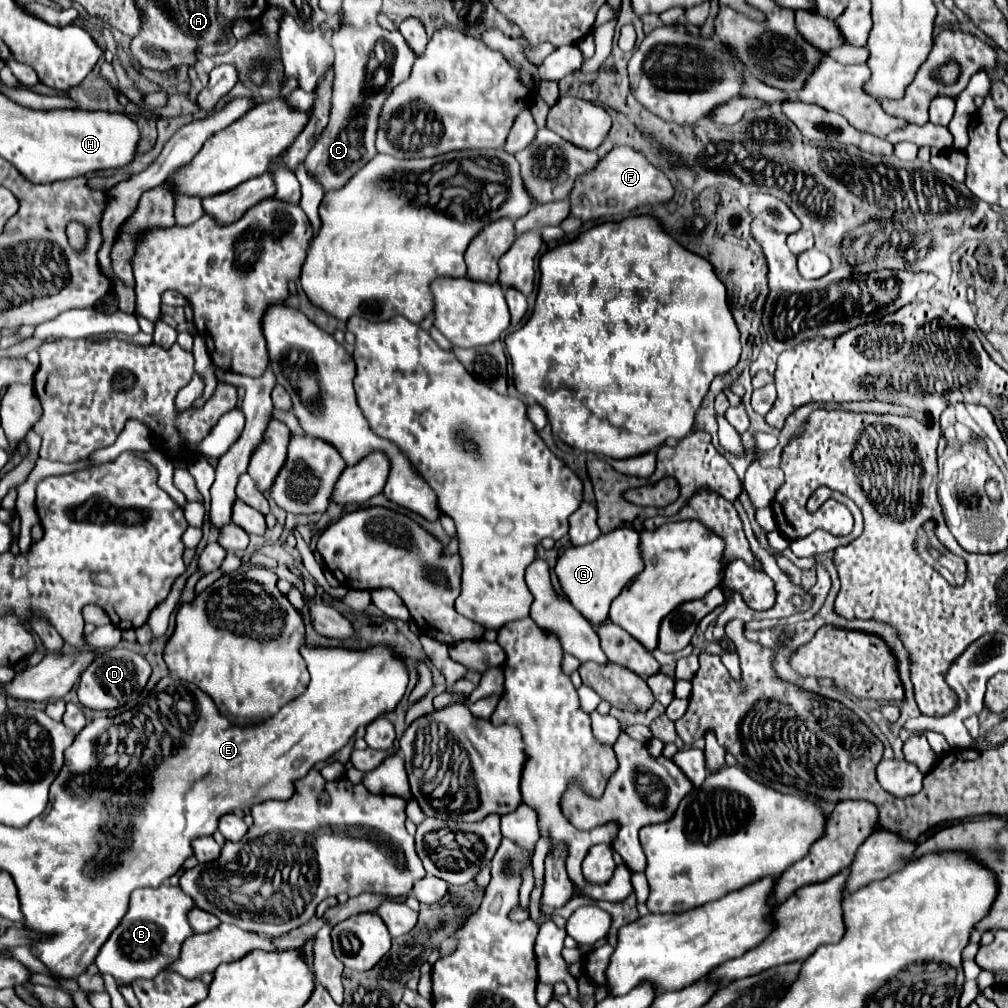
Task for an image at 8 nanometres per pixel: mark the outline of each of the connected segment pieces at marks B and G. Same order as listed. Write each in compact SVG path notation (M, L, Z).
M163 882L159 888L139 888L131 894L127 916L111 932L103 944L95 966L103 974L111 974L119 982L131 982L135 978L155 978L161 970L171 966L181 952L183 940L191 938L195 930L187 924L187 912L195 906L179 886Z
M617 528L609 534L601 534L595 542L585 546L567 548L555 566L559 584L569 602L587 618L591 624L603 624L609 614L613 598L643 570L639 556L639 532L631 528Z

